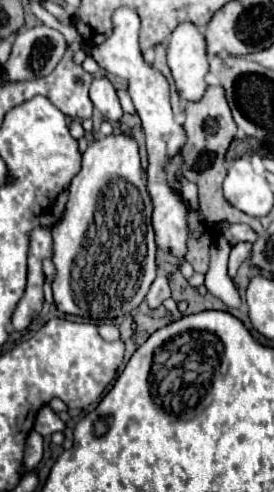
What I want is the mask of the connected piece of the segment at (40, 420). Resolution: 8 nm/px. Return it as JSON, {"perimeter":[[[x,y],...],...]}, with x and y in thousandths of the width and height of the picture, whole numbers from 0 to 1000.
{"perimeter":[[[164,823],[150,827],[150,835],[135,839],[135,852],[128,852],[128,868],[120,868],[142,884],[172,888],[172,884],[193,884],[201,876],[230,876],[237,872],[237,860],[201,843],[201,835]]]}

